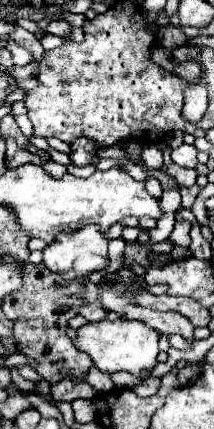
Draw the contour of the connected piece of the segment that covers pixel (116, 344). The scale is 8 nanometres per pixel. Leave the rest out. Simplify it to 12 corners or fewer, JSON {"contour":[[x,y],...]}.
{"contour":[[98,321],[76,347],[104,373],[158,365],[158,333],[142,321]]}

